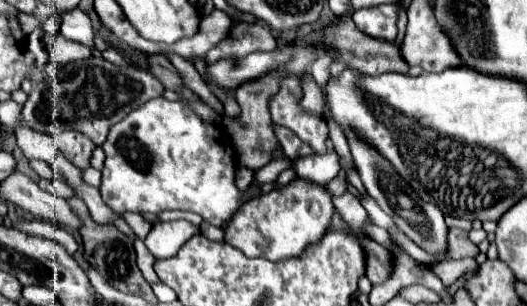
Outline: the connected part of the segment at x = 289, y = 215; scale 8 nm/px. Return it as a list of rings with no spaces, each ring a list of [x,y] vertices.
[[[299,177],[283,189],[245,203],[225,227],[225,243],[245,253],[245,257],[265,257],[269,261],[297,257],[309,243],[319,241],[327,233],[333,209],[329,191]]]

